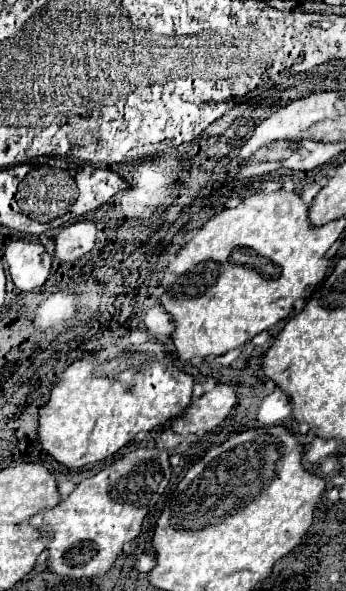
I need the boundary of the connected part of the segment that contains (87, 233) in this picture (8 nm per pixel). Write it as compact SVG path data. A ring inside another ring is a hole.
M78 221L68 227L64 227L56 237L56 259L60 261L76 261L84 257L92 247L96 239L96 225L92 221Z

